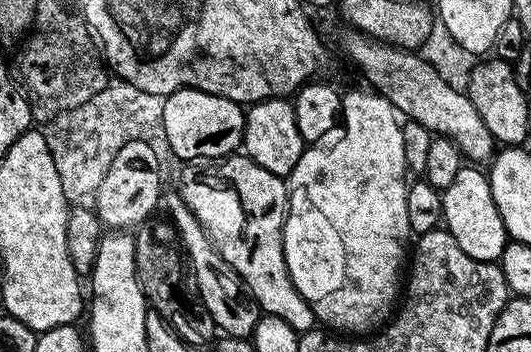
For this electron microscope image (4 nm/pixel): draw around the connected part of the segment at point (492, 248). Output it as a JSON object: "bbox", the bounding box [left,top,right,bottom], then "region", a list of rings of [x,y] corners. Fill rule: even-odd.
{"bbox":[443,166,510,262],"region":[[[461,166],[458,177],[443,188],[444,214],[443,226],[458,241],[458,249],[478,261],[497,262],[502,249],[510,242],[506,229],[502,225],[502,217],[498,213],[498,205],[494,205],[494,193],[490,193],[490,181],[487,174],[479,166]]]}

